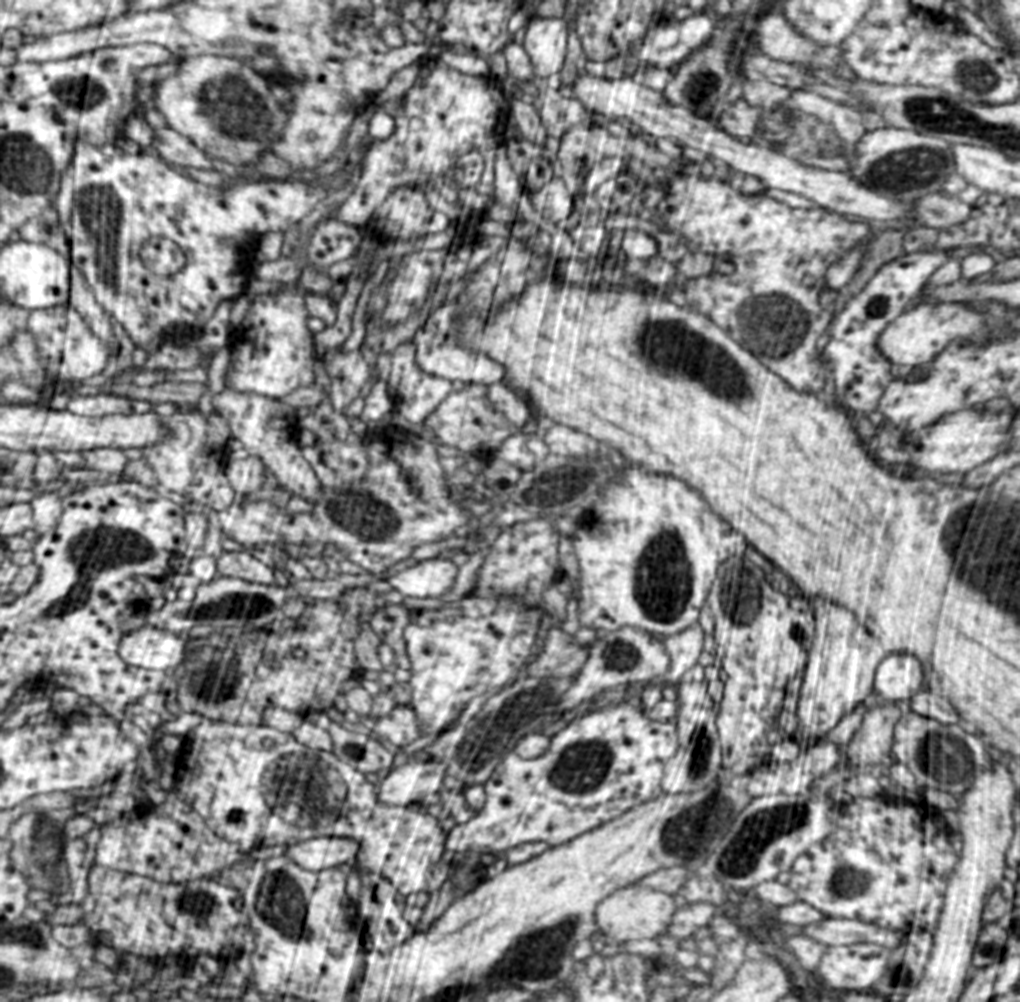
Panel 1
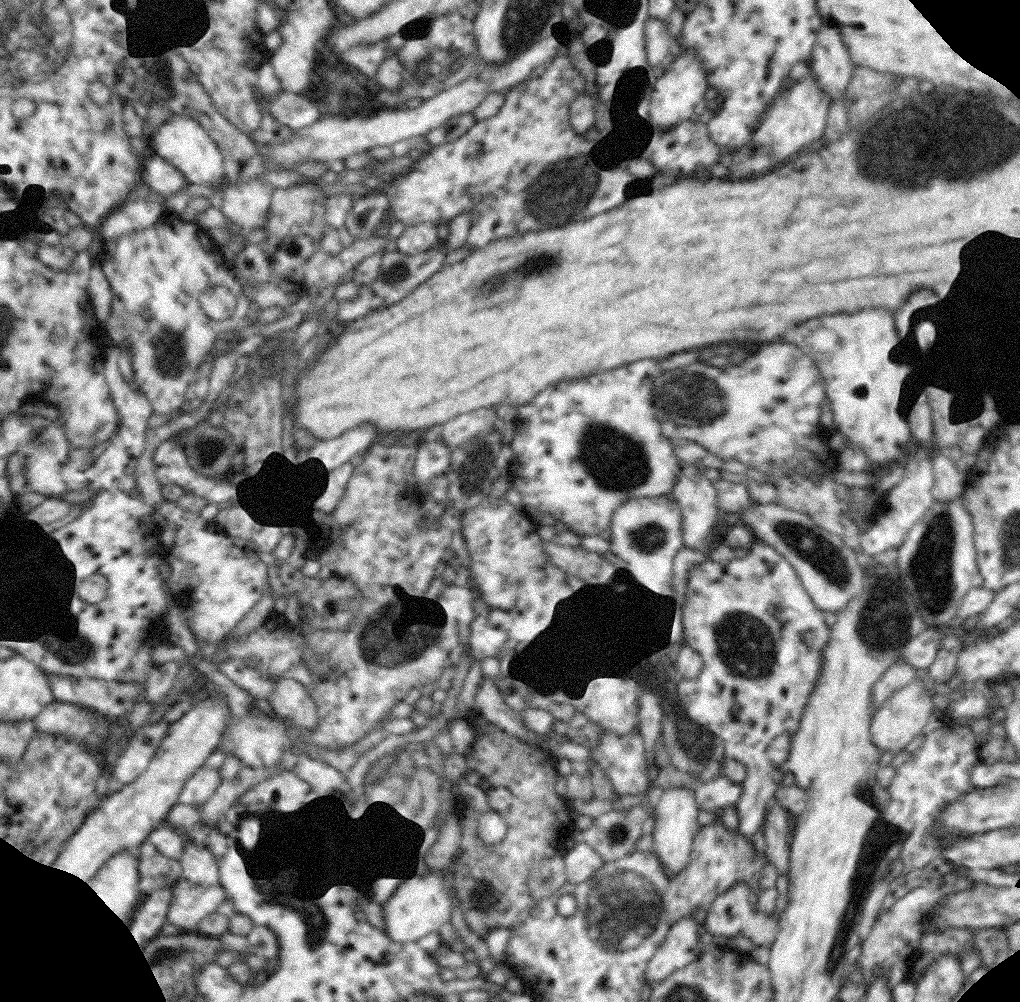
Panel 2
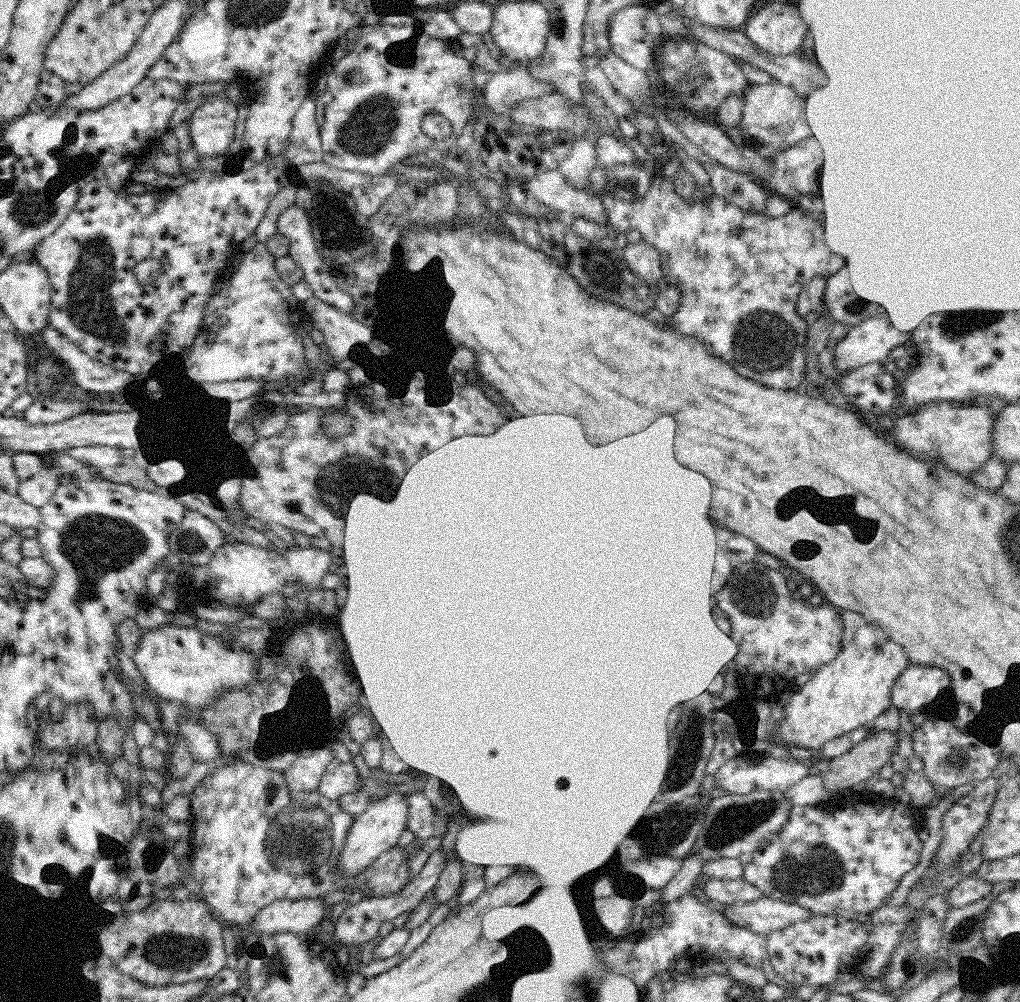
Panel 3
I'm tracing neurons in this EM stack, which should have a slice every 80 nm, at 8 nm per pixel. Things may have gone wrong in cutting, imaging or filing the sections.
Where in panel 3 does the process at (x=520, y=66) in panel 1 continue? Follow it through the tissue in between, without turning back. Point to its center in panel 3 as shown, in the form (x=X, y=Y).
(x=476, y=17)

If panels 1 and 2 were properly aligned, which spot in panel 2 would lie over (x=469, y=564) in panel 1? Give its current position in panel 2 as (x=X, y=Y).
(x=471, y=580)

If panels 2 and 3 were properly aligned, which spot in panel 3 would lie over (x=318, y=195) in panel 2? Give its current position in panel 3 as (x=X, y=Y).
(x=601, y=127)

